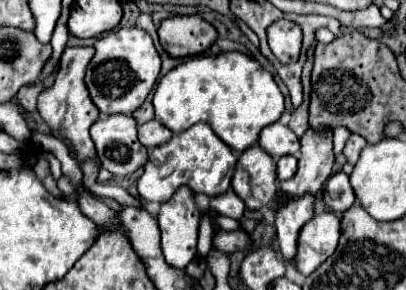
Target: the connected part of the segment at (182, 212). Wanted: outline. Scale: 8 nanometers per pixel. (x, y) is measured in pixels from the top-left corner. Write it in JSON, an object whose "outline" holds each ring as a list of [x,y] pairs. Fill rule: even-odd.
{"outline":[[[180,188],[170,202],[160,206],[160,246],[170,266],[186,268],[186,264],[196,256],[200,218],[202,214],[196,208],[194,194],[188,188]]]}

